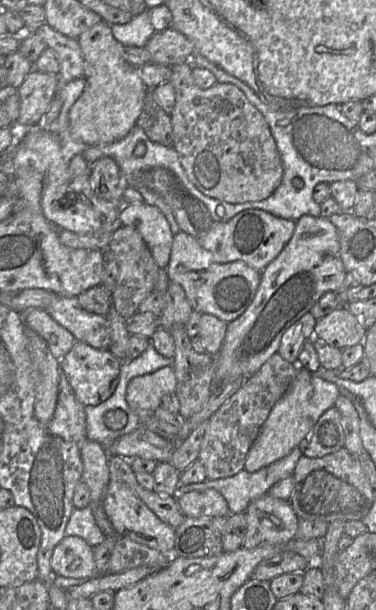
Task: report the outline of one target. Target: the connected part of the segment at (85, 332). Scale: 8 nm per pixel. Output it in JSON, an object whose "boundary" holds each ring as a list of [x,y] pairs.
{"boundary":[[[60,297],[46,310],[76,339],[99,349],[108,350],[110,345],[109,324],[106,317],[93,314],[81,307],[78,298]]]}

